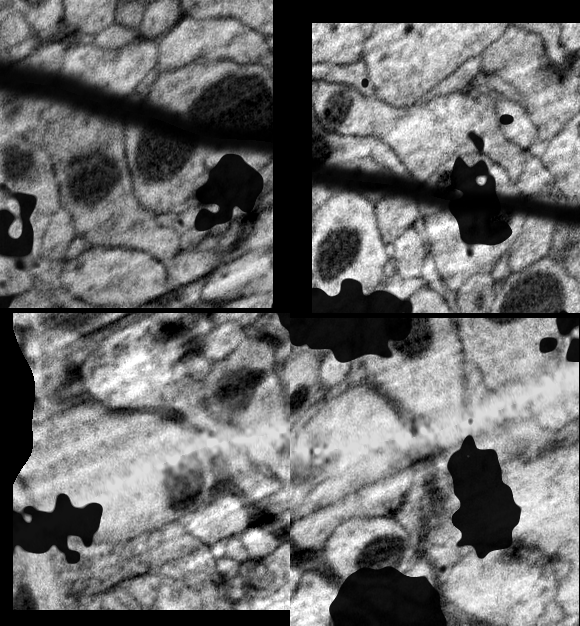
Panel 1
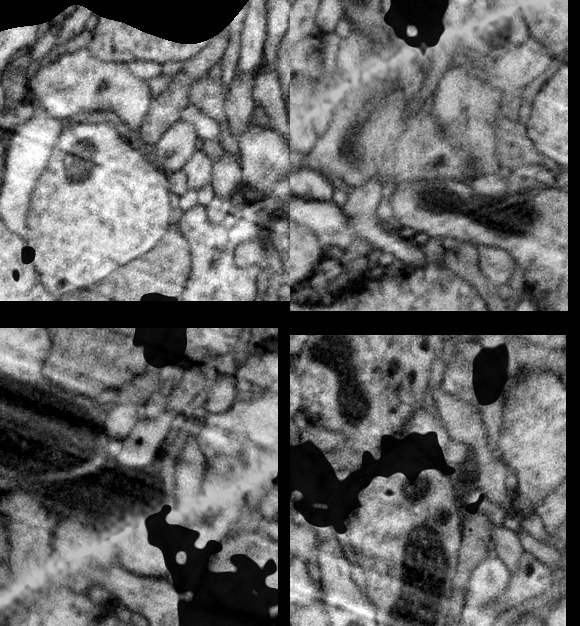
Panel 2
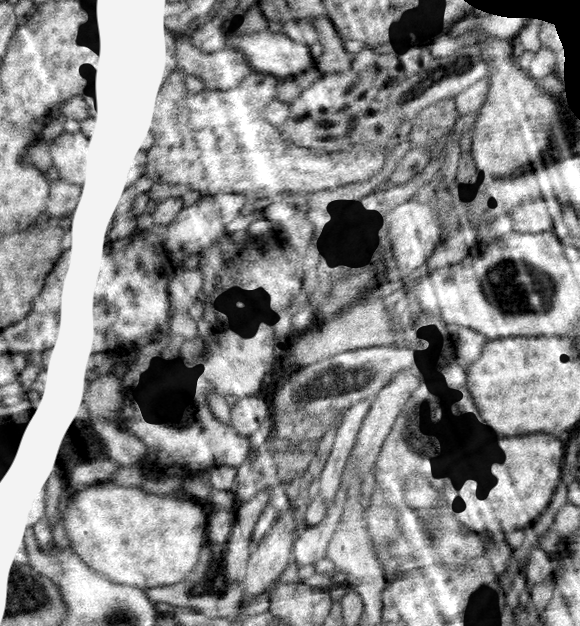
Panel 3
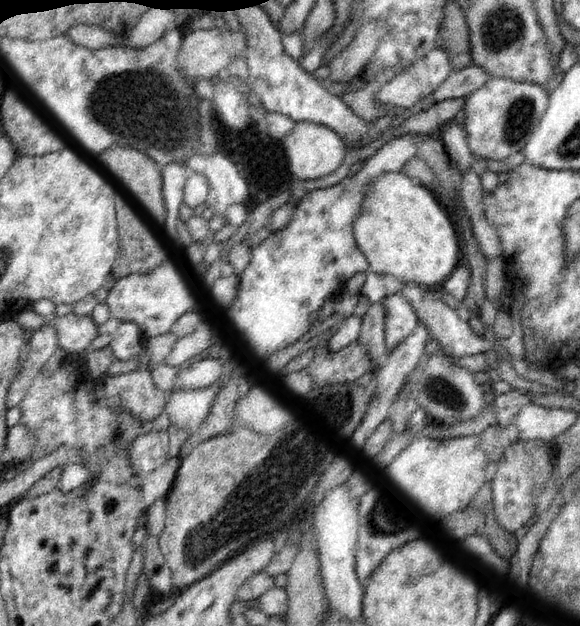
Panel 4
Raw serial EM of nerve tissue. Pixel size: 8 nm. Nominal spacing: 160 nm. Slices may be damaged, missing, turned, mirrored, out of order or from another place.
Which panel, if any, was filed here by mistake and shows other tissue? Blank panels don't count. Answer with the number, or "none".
1

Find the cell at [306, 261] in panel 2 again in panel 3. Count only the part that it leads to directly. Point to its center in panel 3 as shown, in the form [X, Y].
[138, 539]

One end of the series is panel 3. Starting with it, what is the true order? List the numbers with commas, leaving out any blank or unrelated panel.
3, 4, 2

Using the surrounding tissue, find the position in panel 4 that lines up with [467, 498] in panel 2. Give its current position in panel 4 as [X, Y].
[227, 583]

